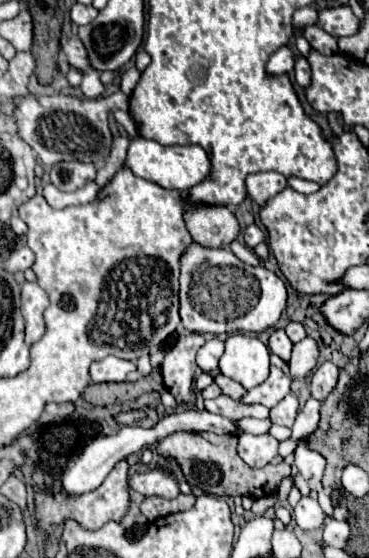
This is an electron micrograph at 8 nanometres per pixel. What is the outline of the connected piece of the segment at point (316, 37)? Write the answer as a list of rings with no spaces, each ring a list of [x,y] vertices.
[[[317,24],[307,26],[303,30],[303,36],[307,38],[307,42],[311,44],[313,50],[323,52],[323,54],[335,54],[337,52],[337,38],[333,38],[331,34],[327,34],[323,28],[319,28]]]

